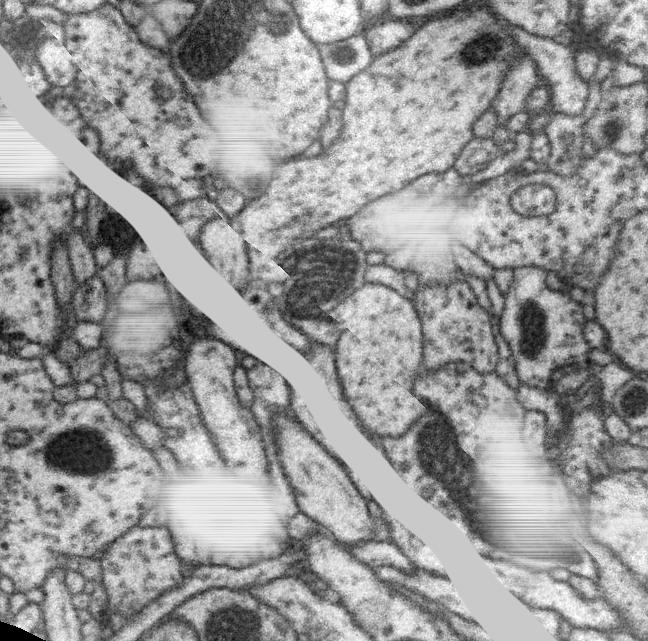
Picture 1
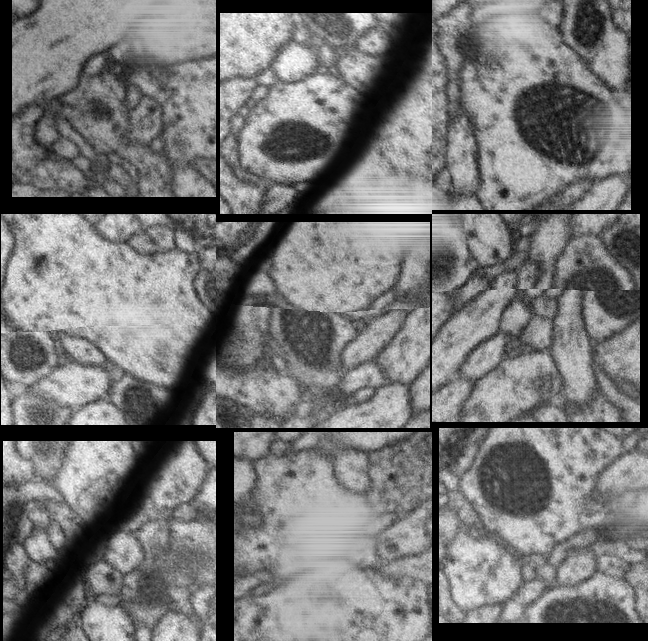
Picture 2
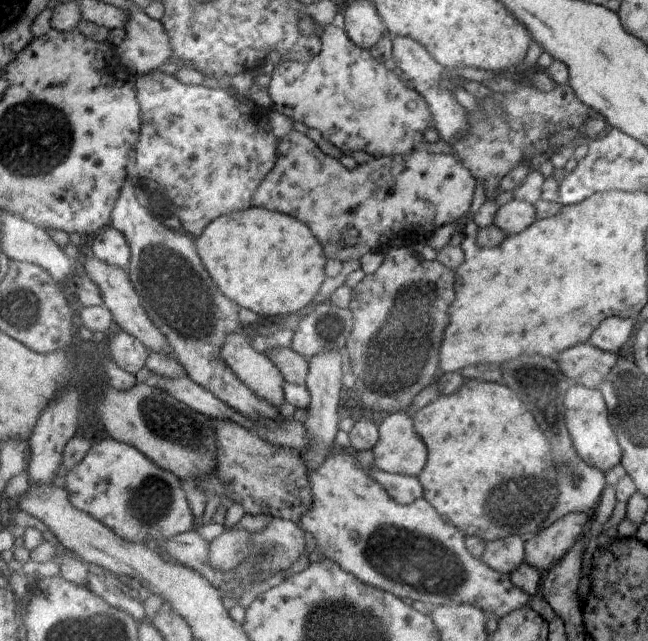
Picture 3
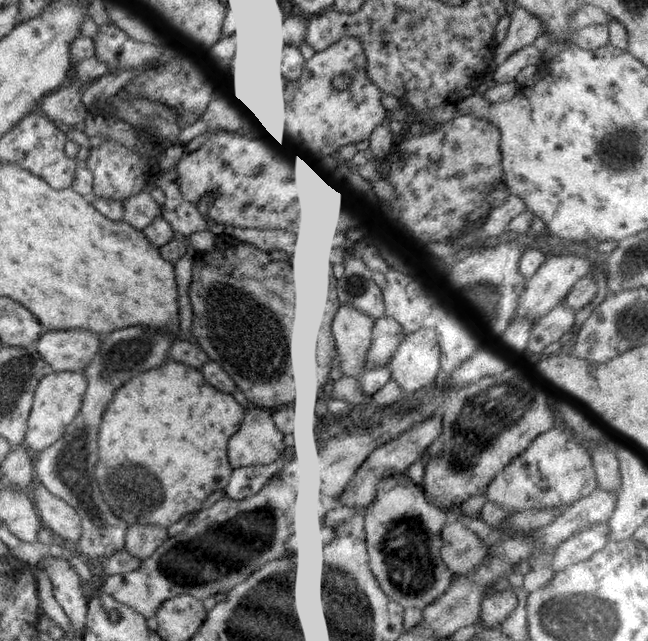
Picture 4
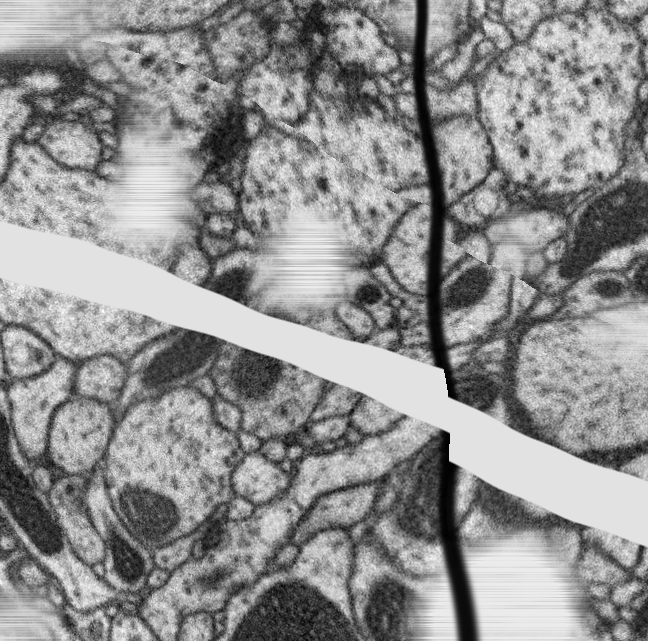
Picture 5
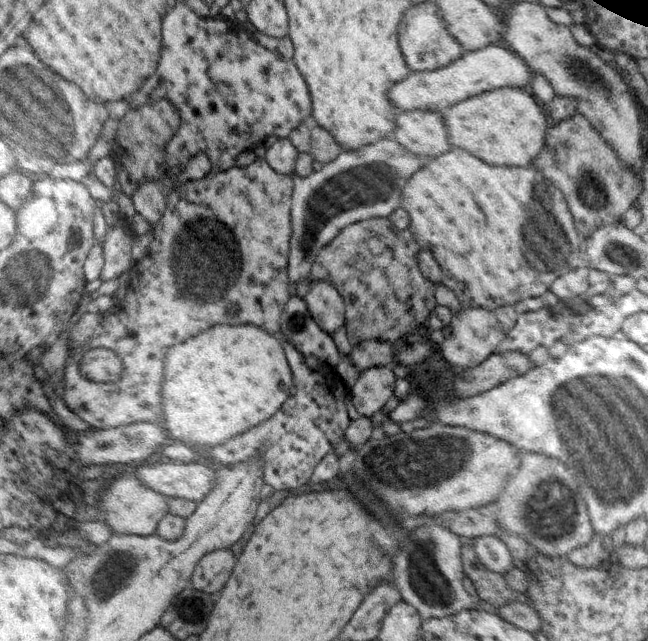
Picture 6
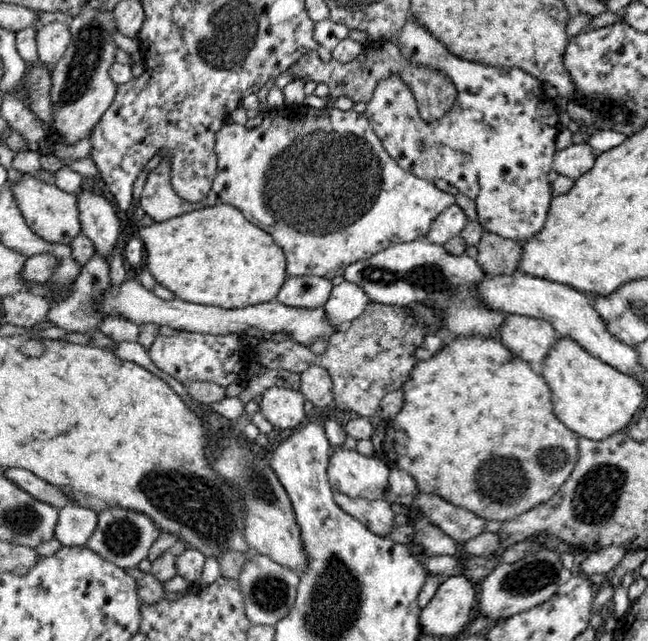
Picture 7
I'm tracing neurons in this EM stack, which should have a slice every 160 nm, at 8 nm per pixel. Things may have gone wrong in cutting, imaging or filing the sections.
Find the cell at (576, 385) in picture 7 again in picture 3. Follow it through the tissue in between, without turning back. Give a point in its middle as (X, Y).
(586, 412)

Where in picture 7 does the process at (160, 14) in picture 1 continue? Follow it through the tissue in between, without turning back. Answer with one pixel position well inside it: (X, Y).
(626, 493)

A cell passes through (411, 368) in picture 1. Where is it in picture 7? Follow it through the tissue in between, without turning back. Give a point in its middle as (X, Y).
(210, 257)

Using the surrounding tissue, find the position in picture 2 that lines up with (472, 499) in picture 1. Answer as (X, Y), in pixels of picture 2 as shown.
(401, 128)

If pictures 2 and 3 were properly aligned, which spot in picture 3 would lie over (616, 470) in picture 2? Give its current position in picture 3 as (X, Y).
(44, 496)

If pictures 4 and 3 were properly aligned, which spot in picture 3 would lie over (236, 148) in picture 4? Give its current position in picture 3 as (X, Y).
(408, 173)

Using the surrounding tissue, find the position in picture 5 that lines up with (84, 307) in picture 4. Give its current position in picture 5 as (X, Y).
(100, 341)

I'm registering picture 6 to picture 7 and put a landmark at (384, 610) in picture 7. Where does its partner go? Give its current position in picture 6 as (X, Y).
(621, 373)

